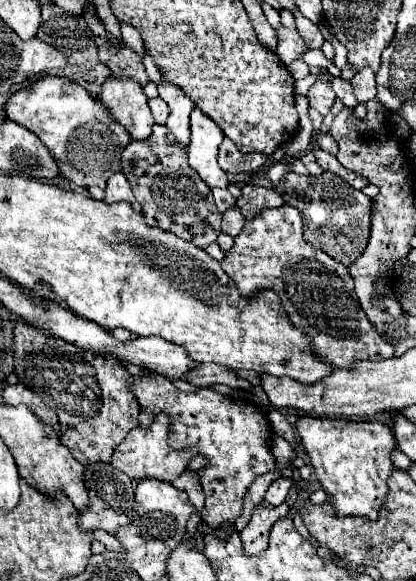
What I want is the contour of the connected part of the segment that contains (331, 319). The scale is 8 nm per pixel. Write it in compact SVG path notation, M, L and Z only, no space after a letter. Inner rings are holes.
M282 205L278 209L262 209L256 217L244 223L244 229L234 239L232 249L220 261L222 269L234 279L240 295L244 299L252 299L260 291L274 291L282 299L282 307L286 309L292 323L304 331L306 339L312 345L312 355L318 361L332 363L336 367L352 367L356 359L376 361L376 359L390 359L392 347L384 343L384 339L376 333L376 329L368 323L364 311L354 293L354 279L342 263L326 255L324 251L314 249L302 239L302 215L296 207Z

